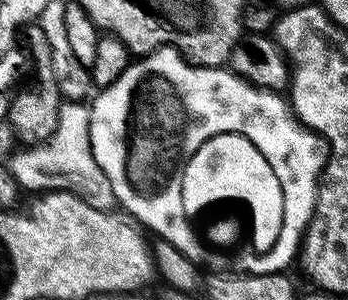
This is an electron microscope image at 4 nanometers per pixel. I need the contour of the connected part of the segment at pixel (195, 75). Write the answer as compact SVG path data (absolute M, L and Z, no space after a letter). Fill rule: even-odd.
M170 47L157 49L154 53L132 60L127 70L113 84L102 86L98 92L94 94L95 102L89 105L92 153L113 187L116 202L140 225L152 234L155 232L156 238L173 243L173 247L177 247L177 251L187 257L189 231L179 207L179 177L184 177L187 171L187 157L193 157L195 145L210 139L211 133L219 133L219 129L239 129L239 137L247 139L256 154L267 153L268 160L275 161L275 169L285 169L286 190L283 201L291 201L291 207L283 207L286 225L279 251L285 255L288 263L296 260L303 234L307 232L307 225L315 213L315 196L319 193L325 164L325 145L296 119L290 104L280 94L269 89L255 88L227 67L205 69L202 65L192 65L178 49Z

